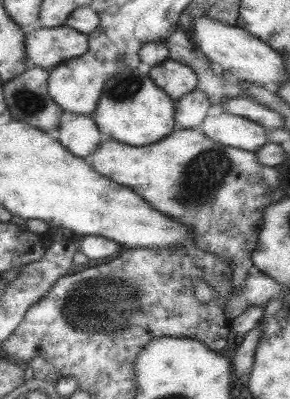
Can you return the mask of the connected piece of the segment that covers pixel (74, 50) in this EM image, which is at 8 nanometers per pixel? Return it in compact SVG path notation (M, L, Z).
M36 26L25 36L26 59L31 67L51 70L62 61L81 57L89 49L89 37L70 26Z

